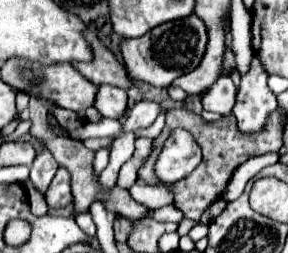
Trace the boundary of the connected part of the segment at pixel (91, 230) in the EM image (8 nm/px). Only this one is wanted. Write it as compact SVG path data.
M82 212L82 214L76 218L76 224L78 224L80 230L84 230L88 236L96 236L96 224L94 224L90 212Z

